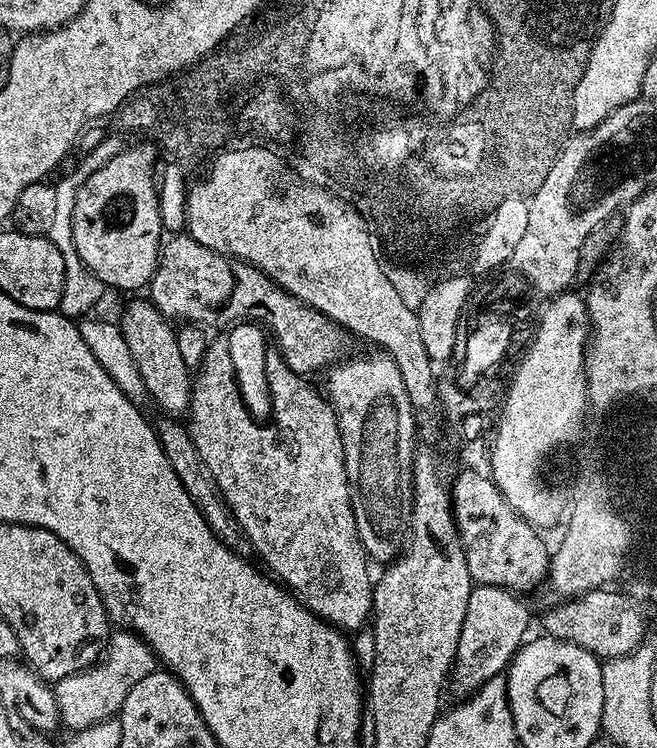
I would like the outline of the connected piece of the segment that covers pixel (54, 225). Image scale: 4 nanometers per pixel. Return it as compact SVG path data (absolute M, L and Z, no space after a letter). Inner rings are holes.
M108 134L90 151L87 151L78 166L64 178L58 182L55 181L53 188L55 190L55 209L52 217L49 220L48 228L46 229L46 237L53 242L54 246L58 248L64 260L64 282L63 289L61 290L61 298L57 309L61 315L67 316L69 319L74 320L84 315L92 306L96 305L106 293L106 286L97 275L85 266L82 258L78 255L77 247L73 242L73 212L74 202L77 200L77 191L84 184L86 178L90 174L94 174L95 170L101 169L106 162L110 162L111 158L117 157L121 150L125 148L126 140L118 134Z

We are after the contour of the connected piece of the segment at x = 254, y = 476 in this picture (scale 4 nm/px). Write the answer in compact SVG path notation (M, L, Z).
M227 339L212 340L208 348L204 351L204 360L200 363L198 371L192 380L192 396L189 398L188 410L186 413L186 427L188 434L194 444L194 450L198 452L198 458L206 464L206 470L214 478L218 486L221 498L228 503L228 509L234 514L234 518L240 526L240 531L244 533L251 551L257 552L264 559L263 567L281 585L287 586L298 597L305 608L311 610L321 620L332 625L334 628L352 634L359 629L363 629L369 623L372 611L372 590L374 587L373 577L368 577L369 557L366 555L360 535L354 522L354 510L352 509L352 495L348 489L348 475L344 465L344 447L342 446L342 434L340 424L336 421L336 411L332 409L331 403L323 391L320 392L311 383L311 379L299 376L281 358L279 351L270 350L266 354L266 374L269 378L270 398L272 399L271 419L276 420L276 428L267 428L267 423L255 420L248 413L243 404L242 394L239 393L239 386L236 385L234 366L231 365L230 353L227 350Z

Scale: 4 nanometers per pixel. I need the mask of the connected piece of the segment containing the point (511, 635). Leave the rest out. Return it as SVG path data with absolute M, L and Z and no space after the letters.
M477 585L473 589L448 682L449 691L460 696L456 698L470 696L490 678L501 675L520 651L530 624L530 610L523 600L506 588Z

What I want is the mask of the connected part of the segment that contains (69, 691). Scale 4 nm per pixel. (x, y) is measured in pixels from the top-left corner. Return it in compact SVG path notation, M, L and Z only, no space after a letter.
M124 628L111 631L106 653L98 663L85 668L83 672L75 672L74 675L67 675L66 678L53 683L52 689L61 725L75 732L115 717L125 701L126 694L146 674L155 671L155 668L155 656L136 633Z

